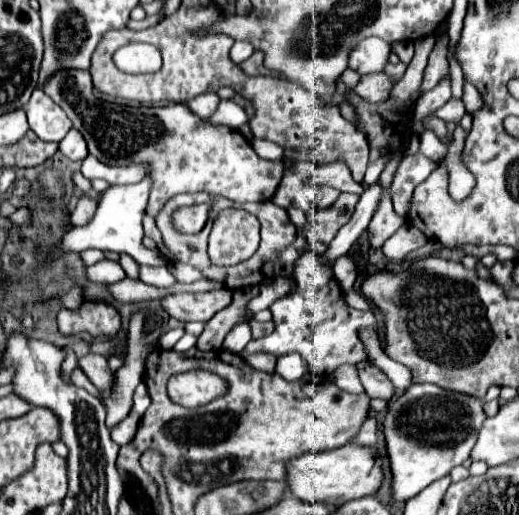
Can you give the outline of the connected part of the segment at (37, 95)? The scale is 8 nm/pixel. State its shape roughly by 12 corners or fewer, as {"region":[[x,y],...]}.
{"region":[[40,89],[24,105],[30,129],[60,143],[72,127],[66,113]]}

